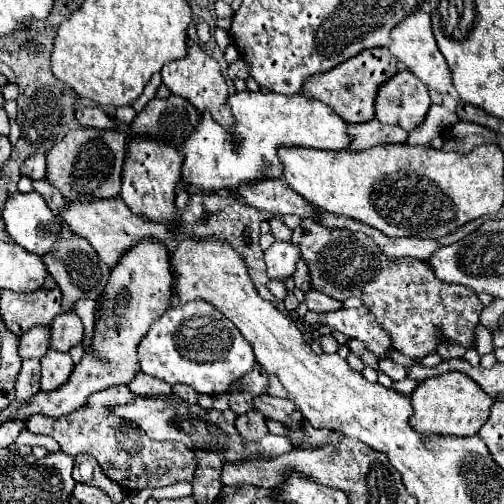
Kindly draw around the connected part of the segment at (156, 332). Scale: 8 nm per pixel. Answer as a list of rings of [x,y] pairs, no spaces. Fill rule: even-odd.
[[[202,299],[168,307],[140,341],[138,361],[146,375],[170,385],[188,385],[196,393],[210,397],[226,393],[232,381],[240,379],[240,375],[248,373],[256,363],[252,345],[242,337],[238,327],[228,321],[212,303]]]

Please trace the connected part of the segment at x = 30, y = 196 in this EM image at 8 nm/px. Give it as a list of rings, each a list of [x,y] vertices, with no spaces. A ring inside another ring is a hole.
[[[12,193],[6,199],[4,211],[2,211],[2,219],[4,219],[4,231],[16,241],[20,243],[24,249],[28,251],[36,251],[38,255],[46,255],[50,251],[50,247],[54,245],[54,241],[60,235],[60,219],[48,209],[46,201],[36,193]]]

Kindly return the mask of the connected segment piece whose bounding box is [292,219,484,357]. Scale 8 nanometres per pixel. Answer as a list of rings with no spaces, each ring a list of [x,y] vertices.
[[[302,219],[292,231],[292,243],[300,247],[300,257],[308,265],[312,289],[338,301],[346,301],[352,295],[360,297],[402,355],[432,355],[442,339],[472,347],[474,327],[484,305],[468,287],[436,279],[424,261],[408,257],[388,259],[368,235],[348,229],[326,229],[312,219]]]

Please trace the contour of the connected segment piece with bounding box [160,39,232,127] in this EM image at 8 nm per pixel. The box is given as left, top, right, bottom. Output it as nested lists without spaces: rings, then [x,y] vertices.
[[[188,39],[188,55],[182,57],[182,59],[174,59],[174,61],[166,63],[160,73],[162,73],[164,85],[174,95],[180,95],[180,97],[192,101],[192,105],[196,105],[196,109],[200,113],[210,111],[216,121],[224,123],[224,127],[230,127],[232,125],[232,113],[230,113],[230,107],[226,105],[228,85],[226,85],[226,79],[222,75],[222,69],[220,69],[220,65],[196,41],[190,41]]]

